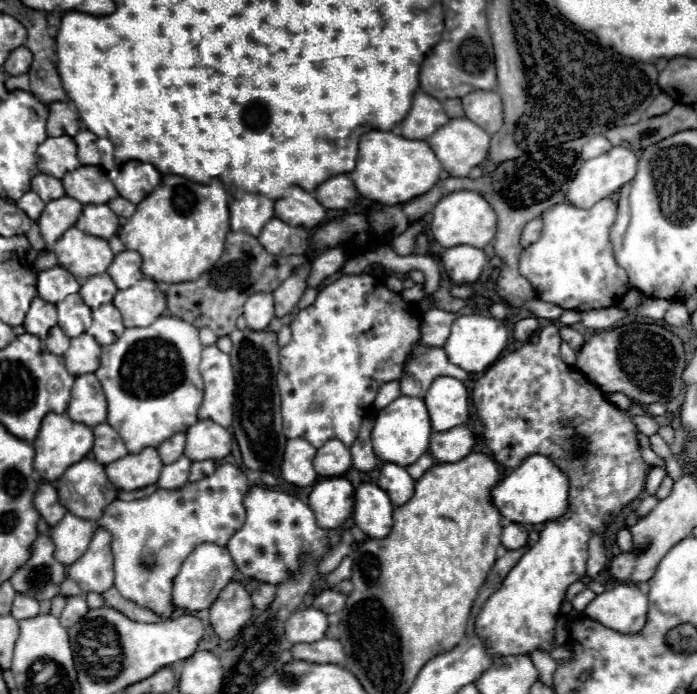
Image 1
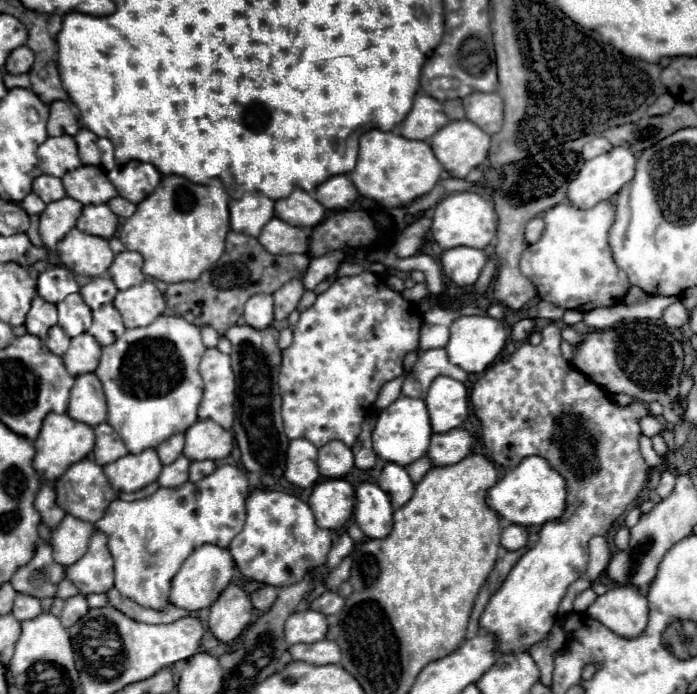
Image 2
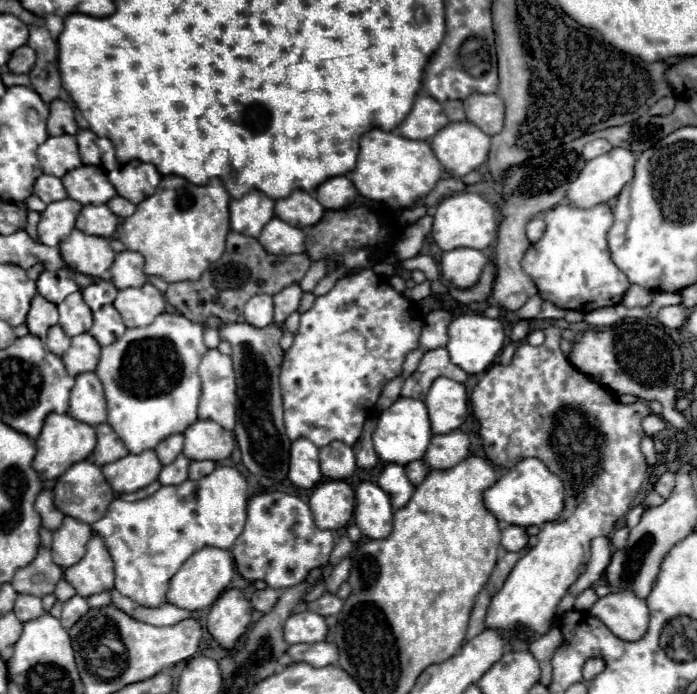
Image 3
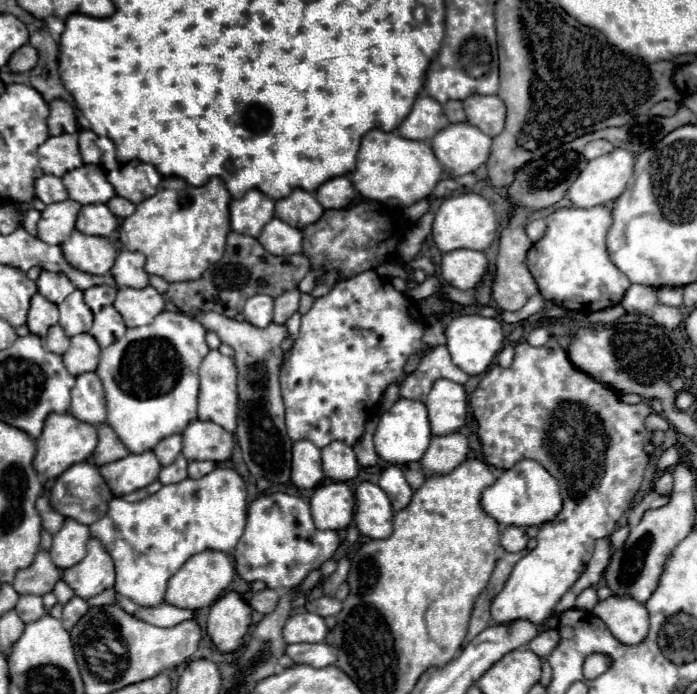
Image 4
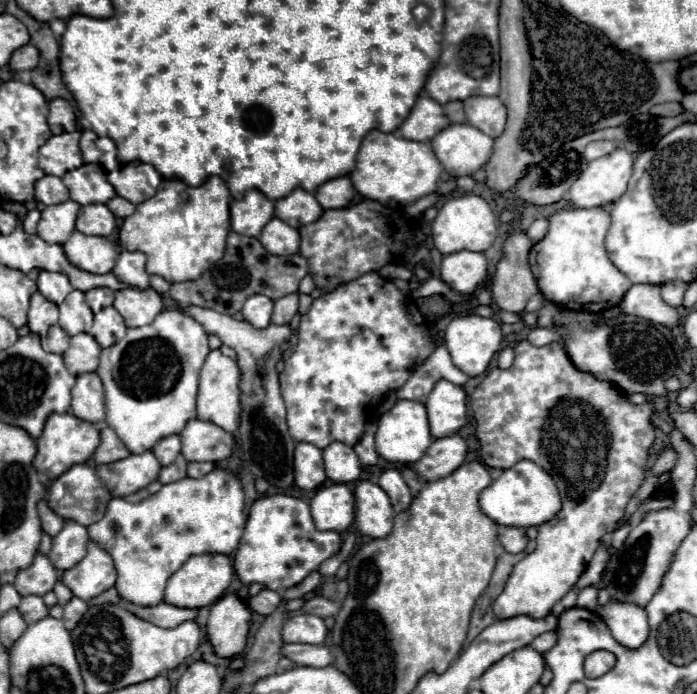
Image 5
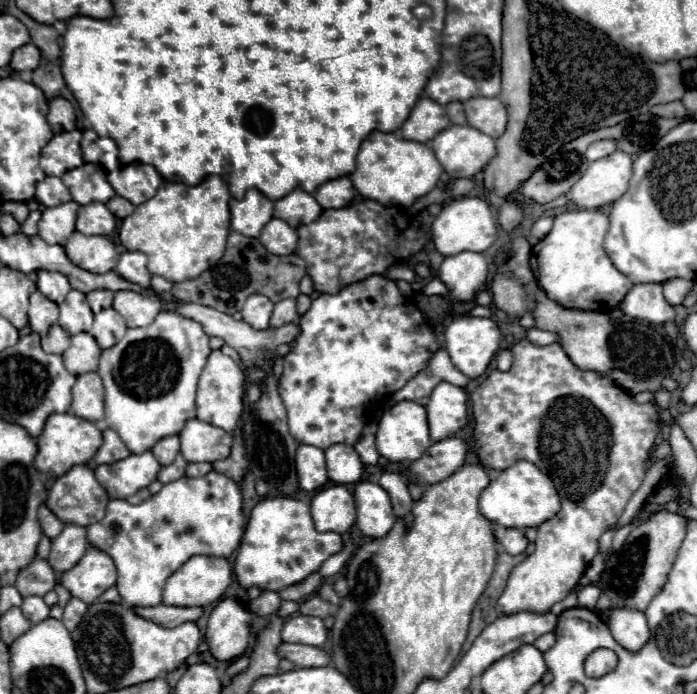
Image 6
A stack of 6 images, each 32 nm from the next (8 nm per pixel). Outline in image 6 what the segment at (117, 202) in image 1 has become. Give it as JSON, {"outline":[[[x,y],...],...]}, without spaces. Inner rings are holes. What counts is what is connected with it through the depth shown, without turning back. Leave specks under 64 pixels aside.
{"outline":[[[114,196],[112,200],[108,200],[106,202],[108,204],[108,210],[116,216],[116,218],[126,218],[126,216],[130,216],[132,212],[134,212],[134,206],[126,200],[126,198],[122,198],[122,196]]]}

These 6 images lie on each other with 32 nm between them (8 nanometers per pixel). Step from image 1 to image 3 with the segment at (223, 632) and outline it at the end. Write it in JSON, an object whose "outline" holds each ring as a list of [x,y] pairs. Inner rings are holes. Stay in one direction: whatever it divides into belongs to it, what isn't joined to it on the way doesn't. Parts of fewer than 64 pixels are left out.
{"outline":[[[228,588],[210,608],[208,632],[226,650],[232,650],[252,620],[252,606],[236,588]]]}

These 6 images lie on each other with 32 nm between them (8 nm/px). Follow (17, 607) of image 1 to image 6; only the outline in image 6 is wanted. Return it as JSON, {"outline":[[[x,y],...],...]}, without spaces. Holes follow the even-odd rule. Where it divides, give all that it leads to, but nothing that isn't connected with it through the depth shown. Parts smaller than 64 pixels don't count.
{"outline":[[[30,596],[30,598],[24,598],[22,602],[22,612],[24,616],[32,622],[32,624],[38,624],[40,620],[46,620],[50,616],[50,606],[46,606],[46,602],[40,598],[40,596]]]}

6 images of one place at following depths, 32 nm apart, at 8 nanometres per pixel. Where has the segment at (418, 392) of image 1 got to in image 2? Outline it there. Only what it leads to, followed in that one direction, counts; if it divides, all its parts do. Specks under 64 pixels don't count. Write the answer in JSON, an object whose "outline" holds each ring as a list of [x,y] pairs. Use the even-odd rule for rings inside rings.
{"outline":[[[444,348],[426,350],[420,354],[414,370],[406,376],[406,380],[402,384],[402,394],[410,396],[410,398],[426,398],[428,386],[438,376],[450,376],[460,382],[464,382],[468,378],[468,374],[460,366],[456,366],[448,360],[448,354]]]}

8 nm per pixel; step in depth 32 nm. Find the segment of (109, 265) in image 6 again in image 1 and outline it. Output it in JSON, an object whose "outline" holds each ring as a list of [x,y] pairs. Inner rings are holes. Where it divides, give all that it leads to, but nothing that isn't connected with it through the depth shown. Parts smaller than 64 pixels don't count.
{"outline":[[[78,228],[64,232],[52,250],[58,256],[58,264],[78,278],[104,274],[114,260],[114,254],[104,238],[90,236]]]}

